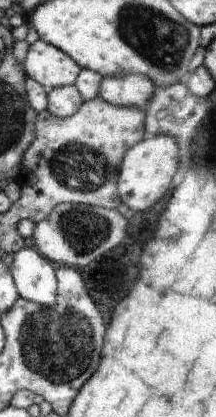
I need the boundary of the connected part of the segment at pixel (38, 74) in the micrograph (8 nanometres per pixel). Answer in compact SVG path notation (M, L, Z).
M40 39L29 45L23 64L28 77L42 85L46 92L62 86L74 86L83 71L79 62L63 50Z

